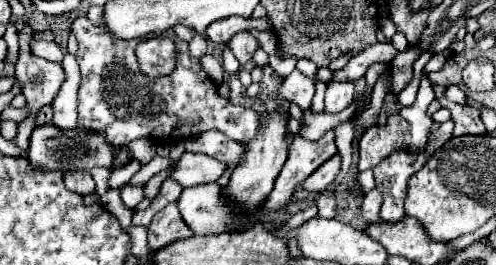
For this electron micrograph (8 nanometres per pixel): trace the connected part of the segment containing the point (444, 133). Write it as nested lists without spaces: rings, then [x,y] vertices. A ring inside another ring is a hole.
[[[453,122],[441,124],[437,132],[437,140],[431,140],[427,150],[419,156],[411,154],[409,150],[403,152],[393,152],[389,158],[379,162],[373,172],[375,172],[375,184],[383,194],[383,206],[381,206],[381,216],[385,222],[399,222],[405,216],[405,194],[407,194],[407,182],[409,178],[423,168],[423,164],[429,160],[431,152],[443,146],[451,138],[451,126]]]

